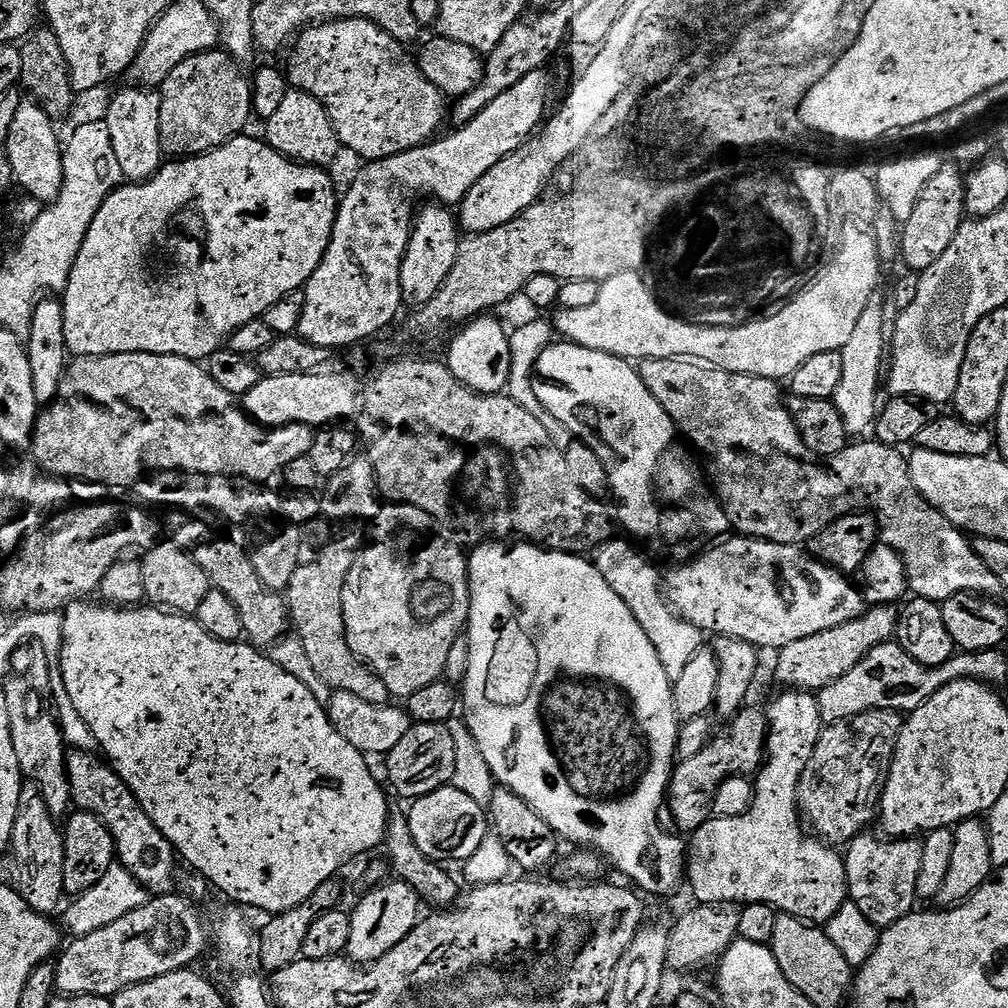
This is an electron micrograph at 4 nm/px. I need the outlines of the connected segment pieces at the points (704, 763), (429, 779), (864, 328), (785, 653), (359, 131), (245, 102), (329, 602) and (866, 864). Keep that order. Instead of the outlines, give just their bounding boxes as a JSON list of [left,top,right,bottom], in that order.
[[666,706,768,834],[386,724,454,802],[833,291,886,438],[776,606,897,690],[286,20,446,162],[159,50,253,158],[286,532,390,704],[843,834,922,930]]

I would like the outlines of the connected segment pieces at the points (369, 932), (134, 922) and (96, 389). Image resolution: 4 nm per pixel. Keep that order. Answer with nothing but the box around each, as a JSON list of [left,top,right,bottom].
[[346,878,422,964],[55,895,210,998],[31,352,313,489]]

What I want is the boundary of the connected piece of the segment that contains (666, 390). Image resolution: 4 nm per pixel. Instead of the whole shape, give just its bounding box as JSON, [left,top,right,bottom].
[638,356,1005,602]

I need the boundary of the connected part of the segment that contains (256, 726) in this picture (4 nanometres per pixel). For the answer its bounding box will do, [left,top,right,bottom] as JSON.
[58,599,390,914]

